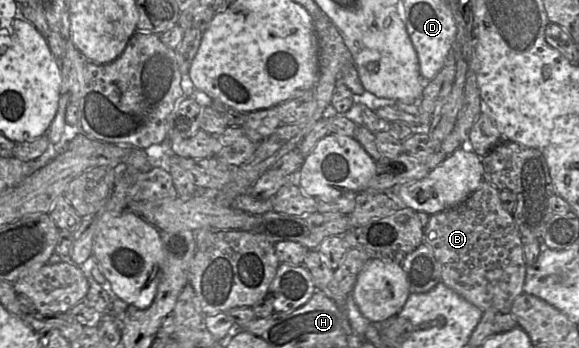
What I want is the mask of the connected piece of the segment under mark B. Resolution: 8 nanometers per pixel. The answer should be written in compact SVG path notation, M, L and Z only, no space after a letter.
M482 181L479 188L458 206L431 215L424 229L423 243L432 250L440 266L441 282L447 287L483 312L491 309L510 313L514 300L523 293L527 266L521 234L513 215L502 207L499 192L492 184Z

